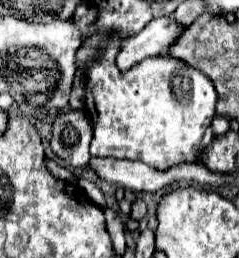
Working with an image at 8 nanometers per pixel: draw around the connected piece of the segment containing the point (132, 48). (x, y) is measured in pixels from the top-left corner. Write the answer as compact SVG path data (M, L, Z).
M173 18L151 20L137 36L123 40L121 52L117 54L117 68L121 72L127 72L145 58L167 54L181 34L183 28L177 26Z

